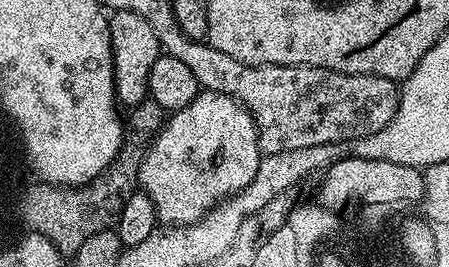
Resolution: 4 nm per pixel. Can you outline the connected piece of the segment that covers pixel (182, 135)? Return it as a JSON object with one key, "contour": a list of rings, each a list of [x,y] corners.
{"contour":[[[201,90],[195,96],[195,100],[187,104],[187,108],[174,110],[168,115],[165,125],[144,151],[139,186],[154,205],[158,223],[169,228],[187,226],[201,221],[226,198],[247,188],[247,184],[255,180],[255,172],[259,172],[262,157],[257,126],[253,123],[253,117],[250,116],[247,107],[226,94]]]}

